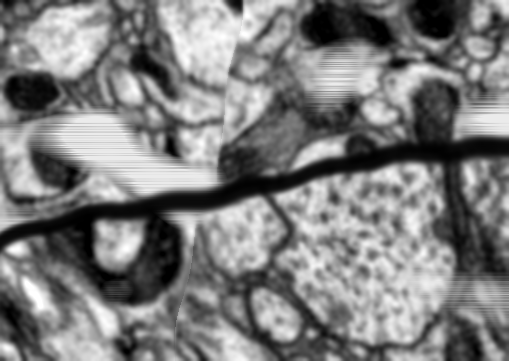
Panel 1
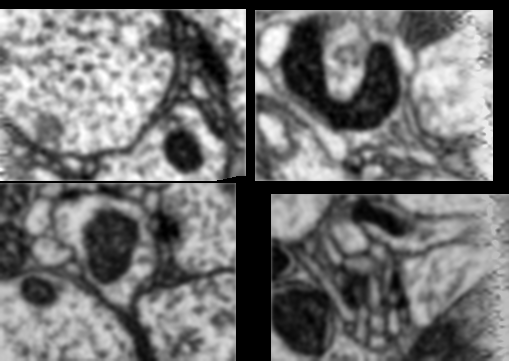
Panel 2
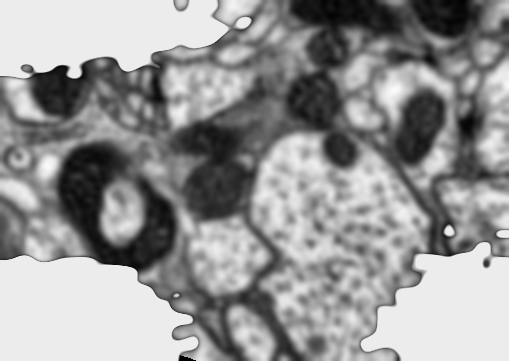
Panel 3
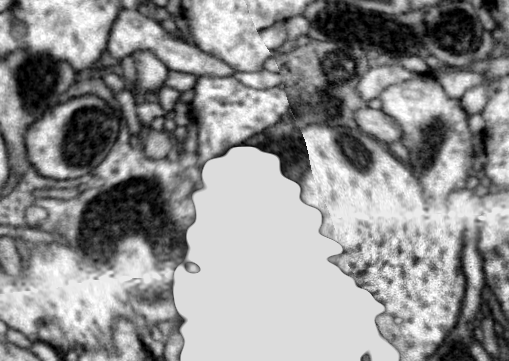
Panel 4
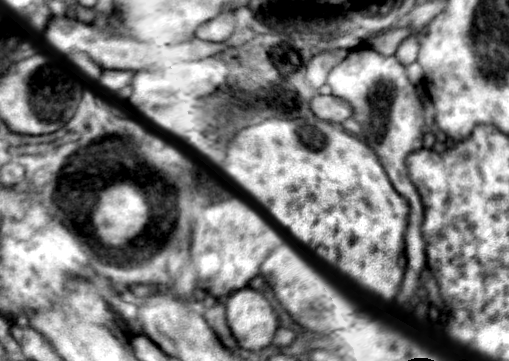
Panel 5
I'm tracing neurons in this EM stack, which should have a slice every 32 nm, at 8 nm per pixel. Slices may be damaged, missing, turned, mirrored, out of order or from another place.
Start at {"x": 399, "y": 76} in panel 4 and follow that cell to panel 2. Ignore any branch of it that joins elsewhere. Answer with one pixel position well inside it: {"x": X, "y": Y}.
{"x": 37, "y": 220}

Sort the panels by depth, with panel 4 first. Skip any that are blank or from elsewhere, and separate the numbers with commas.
4, 5, 3, 1, 2

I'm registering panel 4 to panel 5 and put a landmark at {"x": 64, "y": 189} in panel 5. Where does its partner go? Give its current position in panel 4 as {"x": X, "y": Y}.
{"x": 87, "y": 234}

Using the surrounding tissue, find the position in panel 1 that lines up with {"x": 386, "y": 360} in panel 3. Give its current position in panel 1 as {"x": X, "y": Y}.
{"x": 413, "y": 327}

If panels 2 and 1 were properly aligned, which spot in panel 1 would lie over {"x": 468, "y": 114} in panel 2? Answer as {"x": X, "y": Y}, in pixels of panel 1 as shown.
{"x": 252, "y": 251}

